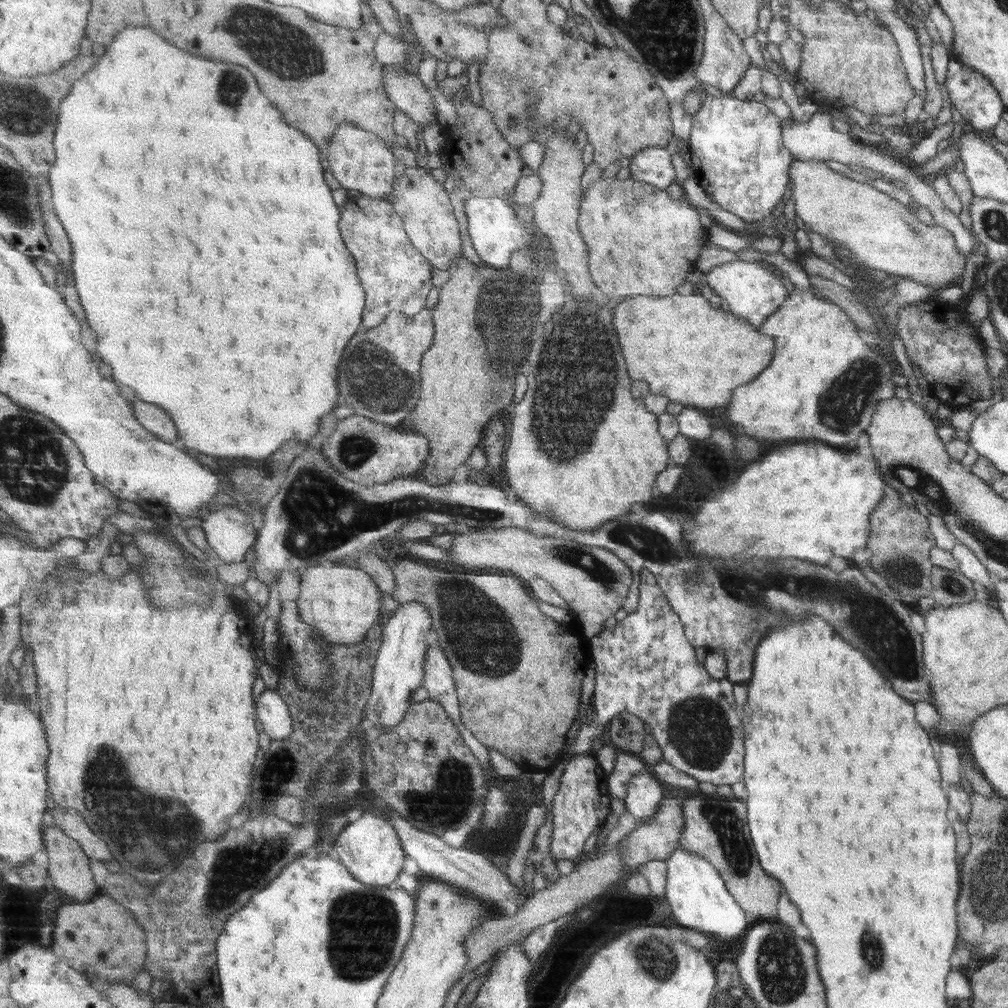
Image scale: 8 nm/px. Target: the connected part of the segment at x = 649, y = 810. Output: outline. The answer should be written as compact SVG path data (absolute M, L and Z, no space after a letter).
M648 766L629 779L627 798L623 800L624 810L631 812L639 823L649 821L657 813L664 799L661 780L653 777L649 768Z

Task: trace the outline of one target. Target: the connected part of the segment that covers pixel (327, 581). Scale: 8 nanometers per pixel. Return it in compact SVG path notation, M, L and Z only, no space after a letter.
M323 563L301 570L301 592L296 600L302 622L313 626L328 645L357 644L383 616L382 591L361 568Z

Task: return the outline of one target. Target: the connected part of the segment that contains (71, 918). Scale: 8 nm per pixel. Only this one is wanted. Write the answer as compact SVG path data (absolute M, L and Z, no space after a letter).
M100 892L91 902L63 905L55 918L51 936L51 950L58 958L65 958L78 972L100 980L125 980L131 982L144 970L148 958L148 934L132 912L113 897Z

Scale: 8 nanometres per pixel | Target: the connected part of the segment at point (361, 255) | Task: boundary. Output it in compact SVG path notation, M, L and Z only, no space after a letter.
M356 193L345 206L341 207L341 235L349 250L355 254L359 266L359 278L367 290L367 310L363 312L363 326L375 328L383 323L387 314L393 310L403 310L405 314L417 314L427 302L427 294L433 288L433 264L419 252L418 247L407 234L403 218L395 212L393 203L384 198L378 199Z

